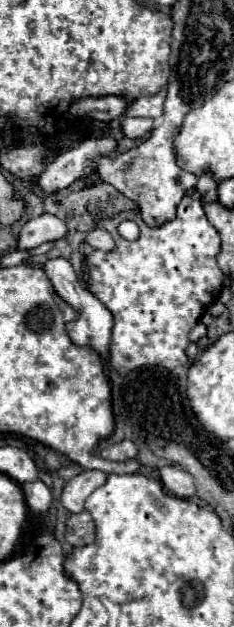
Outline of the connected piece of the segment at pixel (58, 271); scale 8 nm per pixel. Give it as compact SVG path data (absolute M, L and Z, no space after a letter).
M49 259L45 263L45 273L51 279L51 283L53 283L55 291L59 293L59 297L65 303L69 303L79 313L77 319L67 323L67 333L69 333L71 341L77 347L91 347L101 357L107 357L109 341L111 341L111 329L113 329L113 315L111 315L111 311L89 289L81 287L81 283L77 281L77 275L75 275L75 271L73 271L73 267L71 267L71 263L67 259Z

